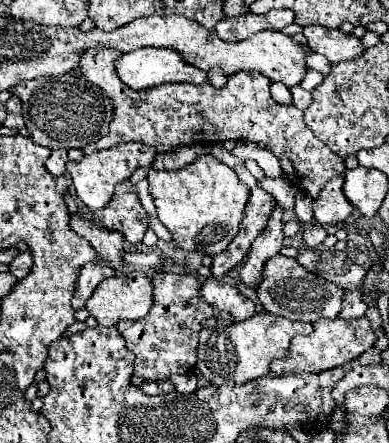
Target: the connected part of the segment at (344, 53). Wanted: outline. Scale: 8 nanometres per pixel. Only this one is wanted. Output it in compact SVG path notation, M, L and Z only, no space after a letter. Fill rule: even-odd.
M305 26L303 34L307 38L307 44L323 54L331 64L345 62L345 60L357 60L365 48L361 38L353 34L345 34L339 28L325 28L325 26Z

